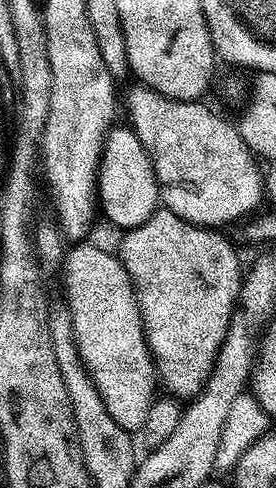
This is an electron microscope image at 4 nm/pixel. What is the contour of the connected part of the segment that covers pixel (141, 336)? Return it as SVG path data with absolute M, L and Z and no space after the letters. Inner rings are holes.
M79 241L74 244L75 247L66 252L61 264L61 276L63 275L63 287L67 290L67 301L65 301L65 308L68 314L71 315L71 321L73 323L73 333L75 334L75 345L79 350L79 356L83 359L83 367L91 375L91 381L97 393L101 395L101 401L105 403L105 409L109 409L109 417L113 417L113 421L117 421L117 425L121 425L121 429L132 433L142 432L145 421L149 417L149 409L151 404L155 402L157 398L157 376L155 374L155 365L151 358L151 352L147 350L147 338L143 332L143 322L141 321L141 313L139 312L139 306L135 300L135 290L131 284L131 278L129 273L123 267L122 261L119 259L118 254L106 251L103 247L94 247L91 241Z

